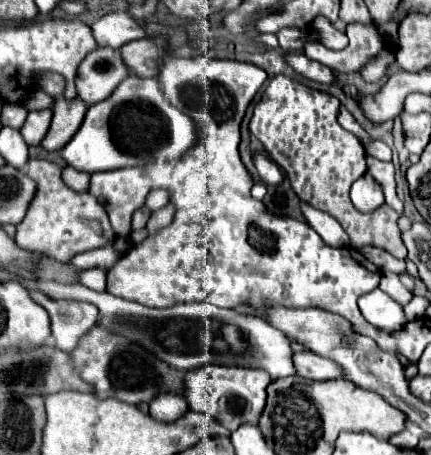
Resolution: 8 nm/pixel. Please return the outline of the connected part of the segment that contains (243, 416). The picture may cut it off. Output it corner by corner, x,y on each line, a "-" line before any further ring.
208,364
186,372
186,402
192,410
212,416
228,430
236,430
242,422
256,424
266,400
266,386
270,376
264,370
240,368
240,366
216,366

